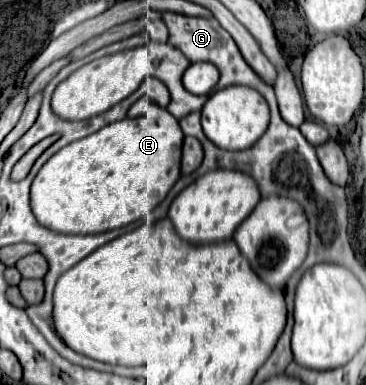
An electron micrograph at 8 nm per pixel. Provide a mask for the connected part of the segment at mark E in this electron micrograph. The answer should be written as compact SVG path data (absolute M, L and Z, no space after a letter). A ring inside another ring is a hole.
M156 107L154 113L114 121L100 131L72 141L70 145L56 151L44 167L38 171L32 183L32 211L40 225L68 235L86 235L86 233L104 233L110 229L124 227L148 215L172 189L180 177L180 155L182 155L184 133L178 125L178 119L168 113L168 109Z

